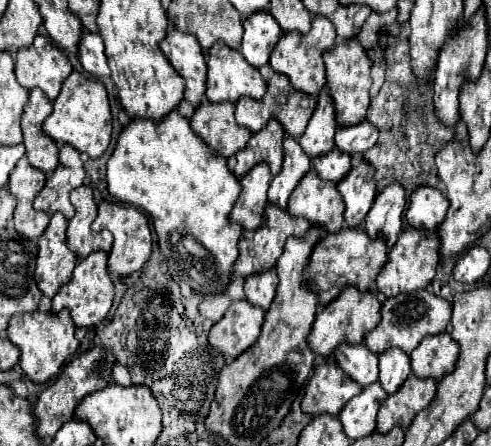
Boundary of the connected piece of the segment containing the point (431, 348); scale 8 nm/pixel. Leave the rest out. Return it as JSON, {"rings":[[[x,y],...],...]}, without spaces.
{"rings":[[[449,333],[429,335],[417,345],[417,349],[409,357],[411,369],[417,377],[421,379],[433,377],[435,381],[441,381],[441,377],[445,377],[455,369],[459,345],[453,343]]]}

